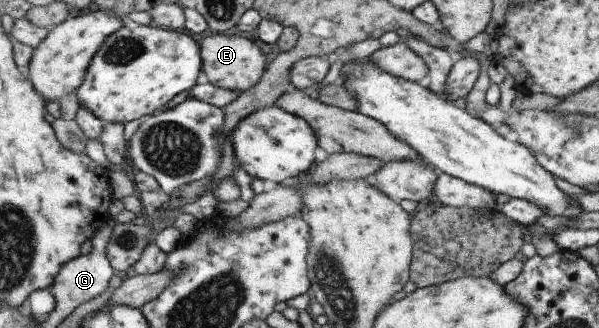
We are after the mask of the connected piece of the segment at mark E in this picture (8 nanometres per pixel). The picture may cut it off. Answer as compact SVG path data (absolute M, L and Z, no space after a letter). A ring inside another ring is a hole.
M222 33L207 36L199 41L201 46L201 57L204 60L204 73L208 81L229 89L229 91L245 91L255 87L267 71L267 64L263 51L247 37Z

